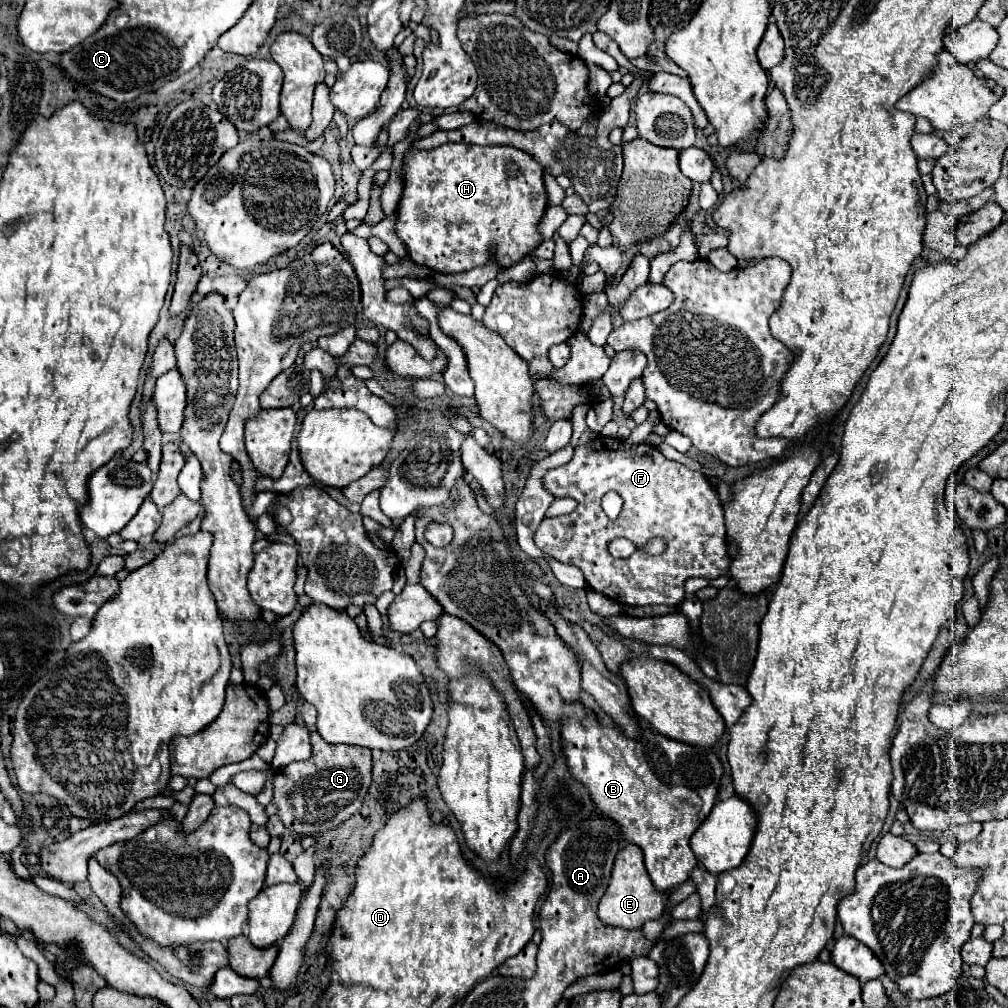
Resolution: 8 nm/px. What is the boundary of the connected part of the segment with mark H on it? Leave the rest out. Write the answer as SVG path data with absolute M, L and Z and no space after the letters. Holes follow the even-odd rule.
M444 144L444 146L438 146L438 148L432 148L432 150L416 150L412 152L412 156L408 156L408 180L404 180L404 194L400 198L400 210L398 210L398 222L396 222L396 234L398 238L406 244L406 250L412 258L414 264L420 264L420 266L426 266L434 272L440 272L440 274L458 274L458 272L468 272L476 266L484 266L488 260L490 260L490 254L488 254L488 248L490 244L496 244L496 262L500 268L510 268L514 264L518 264L520 260L524 260L528 254L532 254L540 244L542 244L542 234L538 232L538 224L546 212L546 206L548 206L548 194L546 194L546 188L544 188L544 180L542 180L542 174L544 174L544 168L540 166L540 162L536 162L532 156L512 148L512 146L474 146L474 144ZM508 162L514 162L520 166L520 176L510 180L506 176L506 164Z

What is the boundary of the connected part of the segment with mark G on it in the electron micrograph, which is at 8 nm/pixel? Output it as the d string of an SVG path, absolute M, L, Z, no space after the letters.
M312 730L314 754L304 762L292 762L276 770L274 804L288 832L322 834L348 820L364 802L372 782L372 750L348 744L328 744Z

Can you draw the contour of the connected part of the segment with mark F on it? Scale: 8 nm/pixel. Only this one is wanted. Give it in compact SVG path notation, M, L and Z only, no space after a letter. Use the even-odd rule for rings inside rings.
M598 436L588 444L576 446L568 464L548 470L544 486L554 496L574 498L578 506L572 514L544 518L534 534L536 546L564 564L578 566L590 588L618 604L676 606L684 598L684 582L688 578L712 580L728 572L730 554L716 488L704 474L668 460L648 442L630 444L628 440ZM608 490L616 490L624 500L616 522L600 506ZM618 536L636 544L636 552L630 558L616 560L608 554L608 542ZM656 536L664 538L668 548L660 556L644 554L642 546Z

